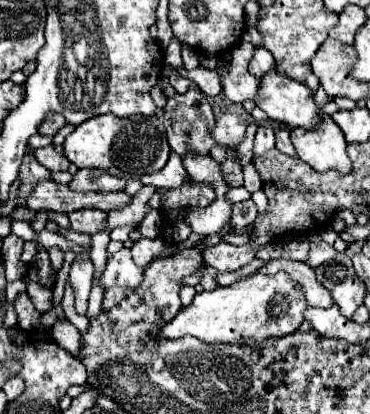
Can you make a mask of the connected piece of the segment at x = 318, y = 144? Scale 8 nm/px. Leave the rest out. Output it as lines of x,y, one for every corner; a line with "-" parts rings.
325,117
315,131
291,129
291,141
299,159
303,159
319,173
325,173
329,169
343,175
351,173
351,159
347,157
345,135
331,117

